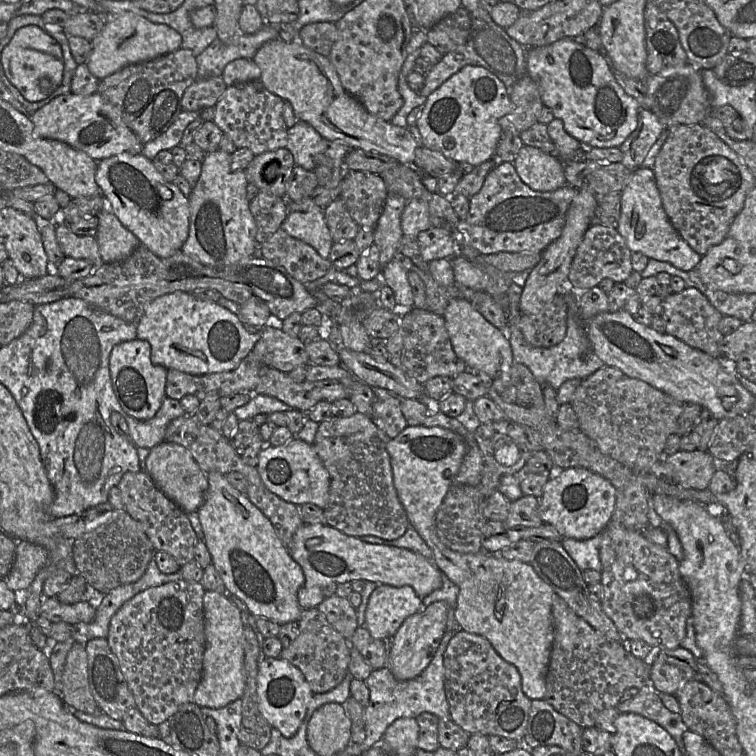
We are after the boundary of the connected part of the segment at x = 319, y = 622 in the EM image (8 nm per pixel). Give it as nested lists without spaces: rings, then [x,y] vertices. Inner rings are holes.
[[[318,608],[304,609],[297,621],[298,637],[281,652],[281,658],[297,667],[314,694],[325,693],[338,686],[349,674],[350,645],[328,622]]]

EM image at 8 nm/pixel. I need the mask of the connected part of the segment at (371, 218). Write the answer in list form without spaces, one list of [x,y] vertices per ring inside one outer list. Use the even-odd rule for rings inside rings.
[[[368,171],[346,172],[340,184],[340,198],[355,222],[373,229],[388,197],[383,179]]]

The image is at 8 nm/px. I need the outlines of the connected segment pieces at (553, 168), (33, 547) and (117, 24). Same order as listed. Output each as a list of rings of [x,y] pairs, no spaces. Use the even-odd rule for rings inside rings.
[[[523,145],[513,165],[520,179],[535,191],[551,192],[567,185],[564,163],[538,148]]]
[[[17,541],[12,568],[5,578],[12,591],[27,590],[37,573],[47,564],[48,551],[41,545]]]
[[[123,12],[107,17],[104,29],[91,40],[87,59],[89,71],[102,80],[125,66],[153,60],[182,48],[181,35],[171,27],[154,23],[132,12]]]

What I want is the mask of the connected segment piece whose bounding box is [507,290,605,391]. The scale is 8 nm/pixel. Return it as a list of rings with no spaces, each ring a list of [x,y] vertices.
[[[570,290],[563,295],[568,305],[567,333],[559,344],[550,348],[534,347],[525,341],[517,326],[512,323],[508,323],[507,325],[507,335],[514,361],[526,366],[538,383],[550,386],[555,391],[564,382],[571,379],[584,380],[605,365],[592,351],[583,320],[580,316],[578,294]]]

